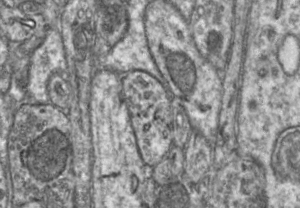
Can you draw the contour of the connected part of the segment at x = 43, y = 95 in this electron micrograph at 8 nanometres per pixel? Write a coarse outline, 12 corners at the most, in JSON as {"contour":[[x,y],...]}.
{"contour":[[58,27],[31,54],[27,95],[50,103],[48,81],[67,61]]}

